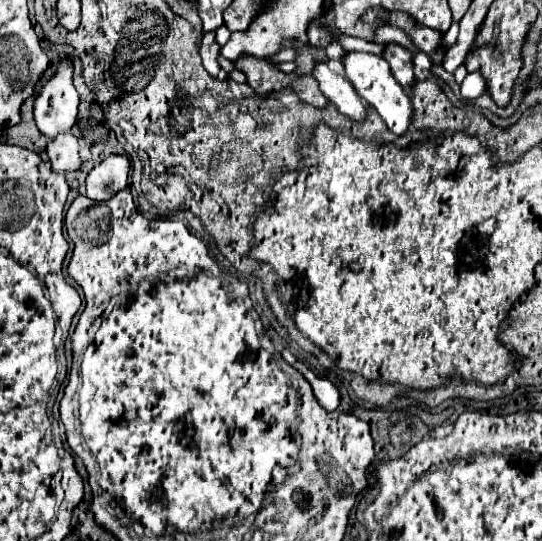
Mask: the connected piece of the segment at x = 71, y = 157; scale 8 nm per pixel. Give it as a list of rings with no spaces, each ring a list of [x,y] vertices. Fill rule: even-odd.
[[[59,134],[55,140],[51,140],[47,144],[47,154],[55,172],[77,172],[83,166],[83,160],[79,156],[79,142],[73,134]]]

